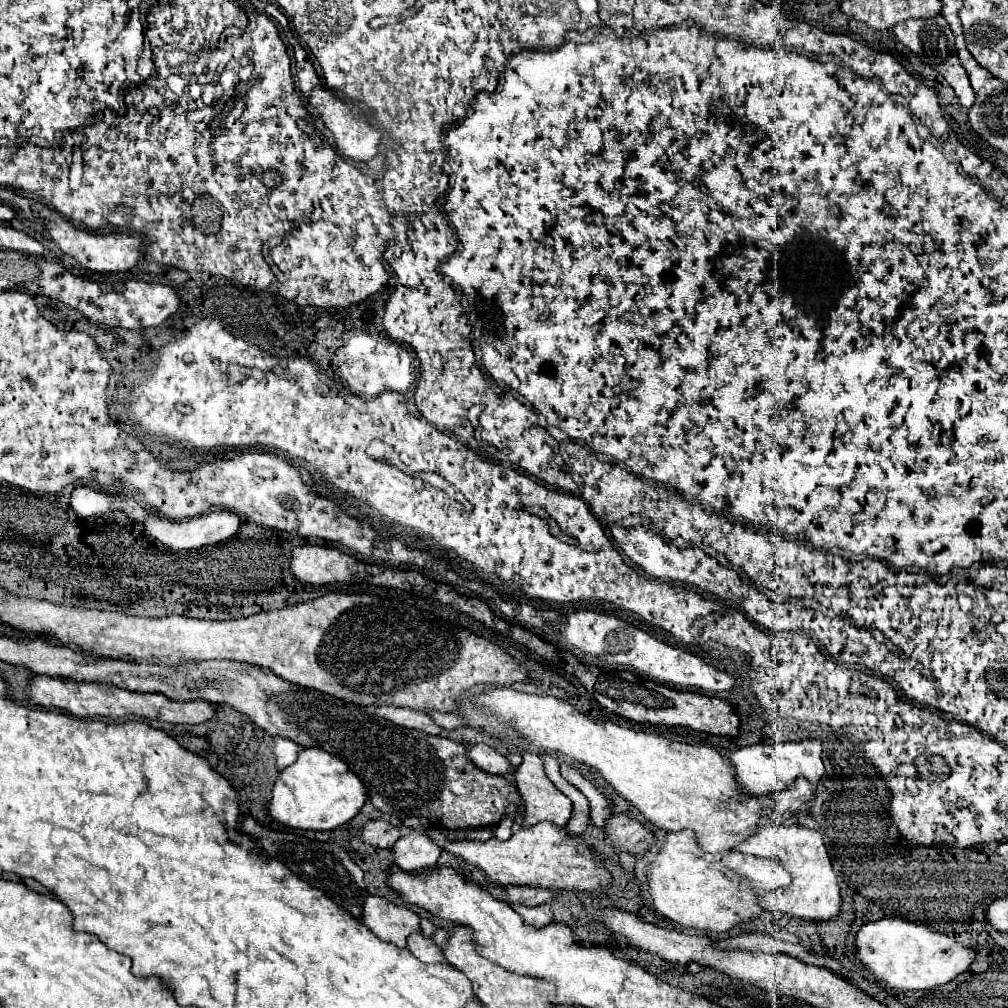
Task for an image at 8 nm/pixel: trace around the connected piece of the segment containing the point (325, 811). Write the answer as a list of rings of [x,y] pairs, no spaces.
[[[301,748],[295,764],[285,768],[275,786],[269,806],[271,816],[291,828],[333,830],[357,816],[367,800],[363,782],[347,768],[347,764],[321,748]]]

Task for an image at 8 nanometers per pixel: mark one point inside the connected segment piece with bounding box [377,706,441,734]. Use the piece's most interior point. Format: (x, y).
(407, 718)

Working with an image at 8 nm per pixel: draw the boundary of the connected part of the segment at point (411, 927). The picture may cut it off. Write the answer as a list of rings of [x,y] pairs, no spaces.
[[[369,896],[363,906],[363,924],[377,934],[377,938],[407,948],[407,936],[419,932],[419,916],[403,906],[395,906],[385,898]]]

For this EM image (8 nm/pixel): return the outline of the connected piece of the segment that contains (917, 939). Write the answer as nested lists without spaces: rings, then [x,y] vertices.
[[[901,916],[881,918],[867,922],[857,932],[857,958],[863,968],[871,970],[873,976],[895,990],[931,990],[949,984],[959,974],[967,972],[975,960],[975,952],[959,942],[955,936],[935,932],[925,924],[911,922]]]

